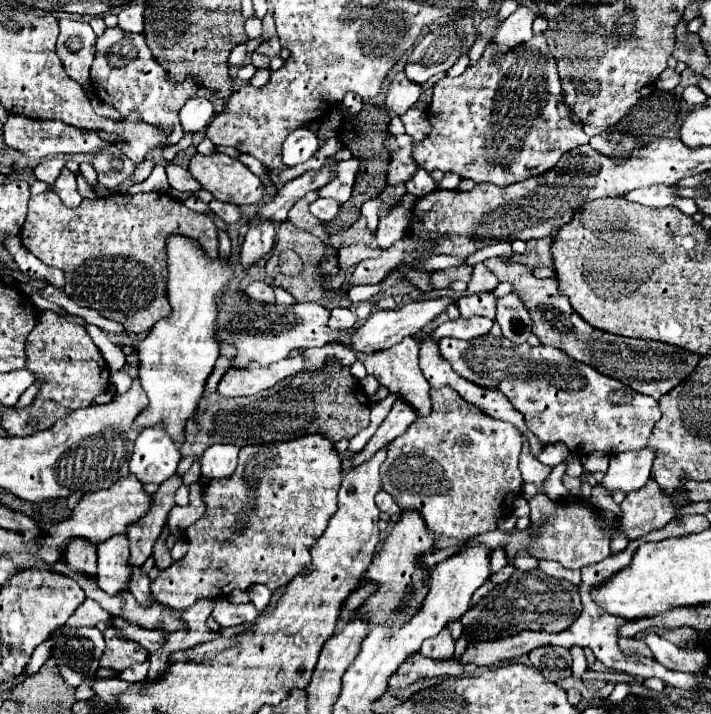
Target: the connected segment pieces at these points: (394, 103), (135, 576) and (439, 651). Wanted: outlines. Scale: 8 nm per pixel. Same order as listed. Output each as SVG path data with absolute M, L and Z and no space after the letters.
M396 73L392 77L392 85L386 95L386 107L396 115L404 115L418 101L420 93L422 93L422 87L418 83L412 83L410 79L406 79L404 73Z
M138 565L132 567L132 577L130 577L128 589L136 597L138 603L150 603L152 601L152 595L150 595L150 579L142 571L142 567L138 567Z
M444 627L436 637L426 639L420 647L420 653L430 659L448 659L454 655L454 639L450 627Z

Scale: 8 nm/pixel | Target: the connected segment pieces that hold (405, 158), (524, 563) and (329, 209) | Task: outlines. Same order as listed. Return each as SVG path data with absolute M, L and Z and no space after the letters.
M402 147L398 153L392 155L390 159L390 169L388 169L388 185L404 183L416 173L418 165L412 159L412 147Z
M520 551L520 553L514 557L514 561L512 561L512 565L514 565L516 569L522 569L522 571L530 571L530 569L534 569L536 563L538 563L538 559L526 555L524 551Z
M324 197L316 199L310 205L310 213L314 217L318 217L320 221L332 221L336 217L338 209L340 209L340 203L336 203L336 199L324 199Z

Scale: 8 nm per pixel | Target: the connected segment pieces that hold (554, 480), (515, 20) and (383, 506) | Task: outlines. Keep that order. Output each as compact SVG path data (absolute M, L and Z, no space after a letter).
M564 463L556 465L556 467L552 469L552 473L548 475L548 479L542 483L544 493L546 493L550 499L556 499L556 501L564 501L564 499L568 499L568 489L562 485L564 471L566 471L566 465L564 465Z
M522 5L522 9L516 9L498 29L494 35L494 43L498 43L500 51L508 51L520 43L526 43L534 33L532 33L532 23L538 15L534 9Z
M380 491L380 493L376 495L376 505L378 505L380 511L384 511L384 513L388 513L388 515L400 515L400 513L402 513L400 507L398 507L398 503L396 503L396 501L392 499L392 495L386 493L386 491Z

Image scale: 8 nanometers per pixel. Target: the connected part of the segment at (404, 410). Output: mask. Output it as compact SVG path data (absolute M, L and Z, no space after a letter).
M398 399L398 401L392 405L388 417L386 417L386 419L382 421L382 425L376 429L374 437L368 441L368 445L358 453L358 457L356 457L354 461L344 461L344 465L354 467L354 465L360 465L362 461L370 459L378 449L386 447L390 441L394 441L398 435L402 435L416 419L418 419L418 411L416 411L408 401Z

